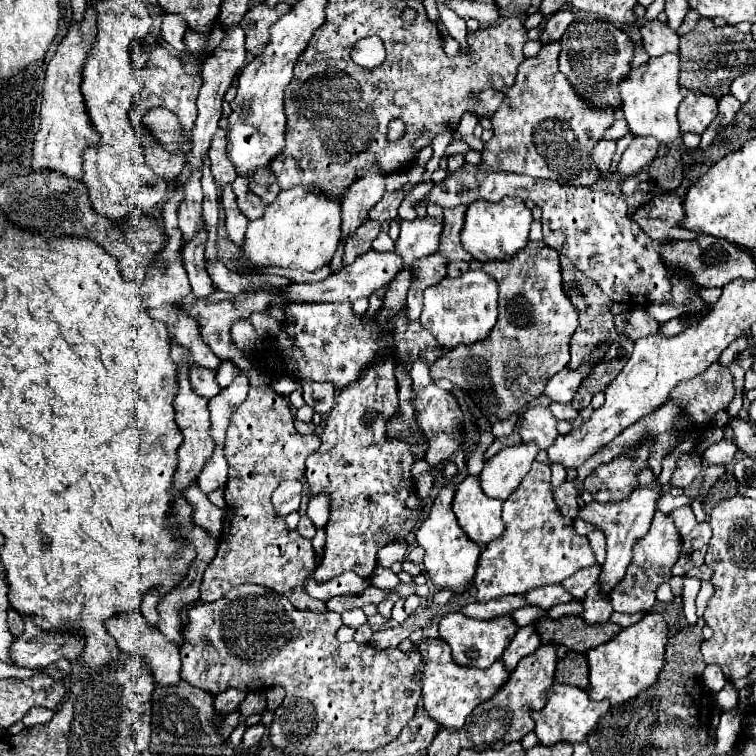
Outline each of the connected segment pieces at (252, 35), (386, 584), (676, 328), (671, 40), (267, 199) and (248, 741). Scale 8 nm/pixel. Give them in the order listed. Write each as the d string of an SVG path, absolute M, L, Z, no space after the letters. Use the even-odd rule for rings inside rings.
M255 4L247 10L247 14L241 20L241 26L245 30L245 48L253 56L257 52L263 52L269 42L269 28L279 20L279 14L275 8L269 8L265 4Z
M377 566L373 576L371 576L371 584L381 588L381 590L387 590L387 588L397 588L401 584L401 580L399 580L399 576L391 568Z
M675 318L675 320L663 322L663 324L661 324L661 332L657 332L657 334L661 334L661 336L677 336L677 334L681 334L681 332L683 332L683 324Z
M661 20L645 22L641 26L641 40L649 56L661 56L665 52L677 50L677 44L679 44L677 32L669 30L669 26Z
M265 168L255 170L255 174L249 178L249 190L255 192L257 196L261 196L265 204L275 202L275 198L281 192L275 174L271 174L271 170L265 170Z
M261 724L247 728L245 734L243 734L243 746L257 746L261 736L263 736L263 732L265 732L265 728Z

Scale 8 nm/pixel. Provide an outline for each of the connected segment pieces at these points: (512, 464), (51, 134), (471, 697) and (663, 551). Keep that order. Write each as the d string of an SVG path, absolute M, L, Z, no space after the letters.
M535 444L507 446L489 460L485 460L483 472L479 474L481 488L489 498L505 500L531 470L539 448Z
M89 4L85 12L85 20L81 24L73 24L57 46L57 54L47 66L47 78L43 84L43 102L41 102L41 126L33 140L33 164L35 172L55 170L67 178L77 182L83 180L83 152L87 146L97 146L99 138L89 122L89 112L85 110L85 100L81 98L81 68L89 54L89 46L93 46L95 36L95 12L93 4Z
M441 638L421 640L417 650L425 658L423 704L425 704L427 714L433 720L437 720L443 728L463 728L465 718L473 712L473 708L487 702L489 698L493 698L493 694L501 688L501 682L505 682L505 678L509 678L509 672L505 670L503 662L495 662L493 666L489 666L485 670L457 666L451 658L449 644L443 642Z
M655 512L655 518L651 522L651 530L633 548L633 560L627 566L627 572L625 572L623 580L609 594L613 610L615 612L627 612L627 614L641 612L641 610L647 612L657 602L655 600L657 586L663 584L663 582L669 582L671 566L677 562L679 554L681 554L681 536L679 536L679 532L675 530L673 522L665 514Z

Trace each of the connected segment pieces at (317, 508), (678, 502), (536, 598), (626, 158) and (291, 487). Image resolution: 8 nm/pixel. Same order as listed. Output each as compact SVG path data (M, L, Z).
M319 494L319 496L309 500L307 516L311 518L311 522L315 524L317 530L321 530L327 524L327 518L329 518L329 498L327 498L327 494Z
M663 494L659 500L657 500L657 510L661 512L671 512L683 504L691 504L691 498L689 496L671 496L671 494Z
M557 584L557 586L541 586L541 590L531 590L527 592L527 602L529 606L539 606L543 610L549 610L555 604L567 604L573 598L569 598L569 592Z
M637 136L635 142L623 152L623 156L617 164L615 176L619 176L619 178L637 176L657 156L657 148L659 148L659 142L655 138Z
M287 480L287 482L283 482L273 492L271 502L273 502L273 508L275 508L275 518L277 520L283 520L287 514L299 510L301 490L303 490L303 482L299 482L299 480Z

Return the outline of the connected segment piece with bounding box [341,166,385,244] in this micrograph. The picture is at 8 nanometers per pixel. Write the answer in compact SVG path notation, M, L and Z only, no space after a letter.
M377 166L363 170L359 180L349 188L341 204L341 244L351 238L351 234L367 220L369 210L385 194L385 172Z

